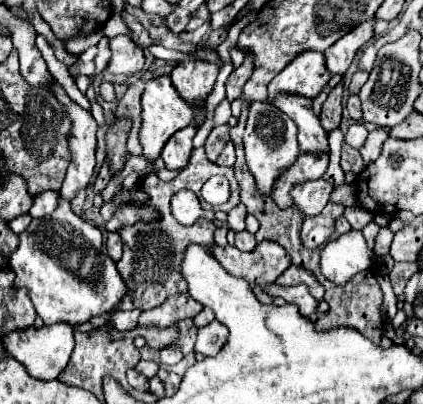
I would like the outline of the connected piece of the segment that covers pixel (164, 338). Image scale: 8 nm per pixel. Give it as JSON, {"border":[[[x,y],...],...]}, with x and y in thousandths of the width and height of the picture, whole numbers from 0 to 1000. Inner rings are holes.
{"border":[[[414,802],[414,807],[390,812],[390,817],[376,817],[376,812],[319,812],[319,817],[310,817],[305,827],[310,827],[314,837],[319,837],[319,832],[338,832],[338,837],[348,842],[348,856],[381,866],[381,861],[400,856],[400,851],[418,837],[418,822],[423,822],[423,812],[418,812],[418,802]]]}

